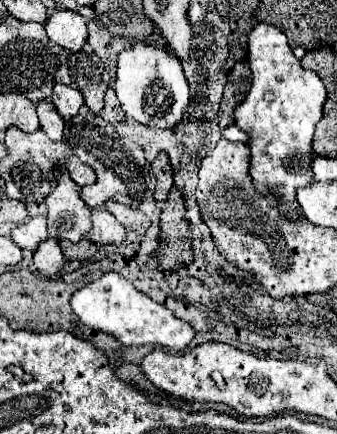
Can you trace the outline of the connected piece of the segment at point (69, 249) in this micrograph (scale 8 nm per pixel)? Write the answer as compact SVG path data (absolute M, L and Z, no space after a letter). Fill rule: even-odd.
M82 238L76 244L62 240L60 242L60 248L62 248L62 254L68 260L88 260L88 258L92 258L96 254L96 246L90 240L86 240L86 238Z

